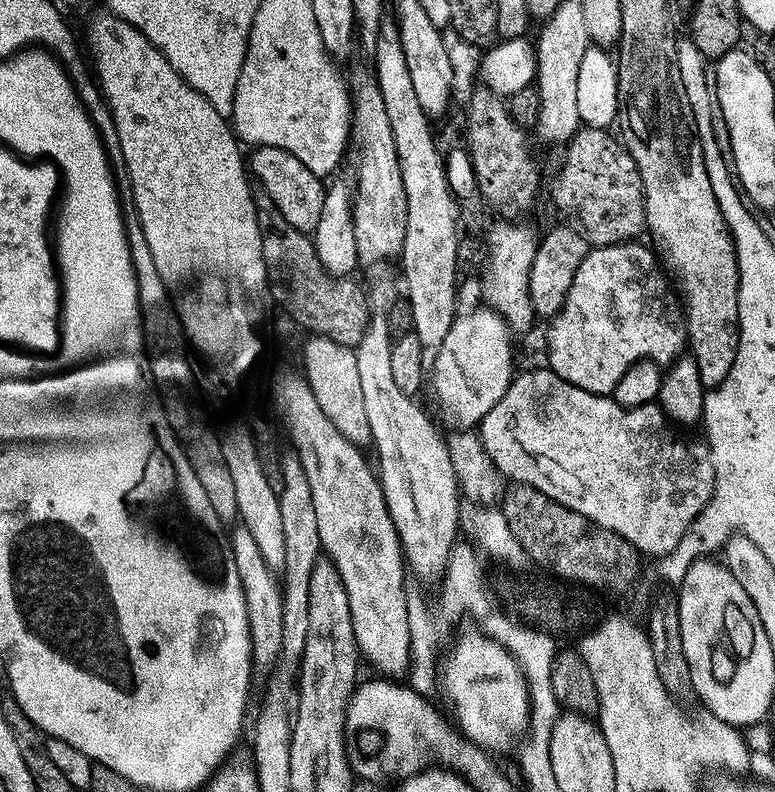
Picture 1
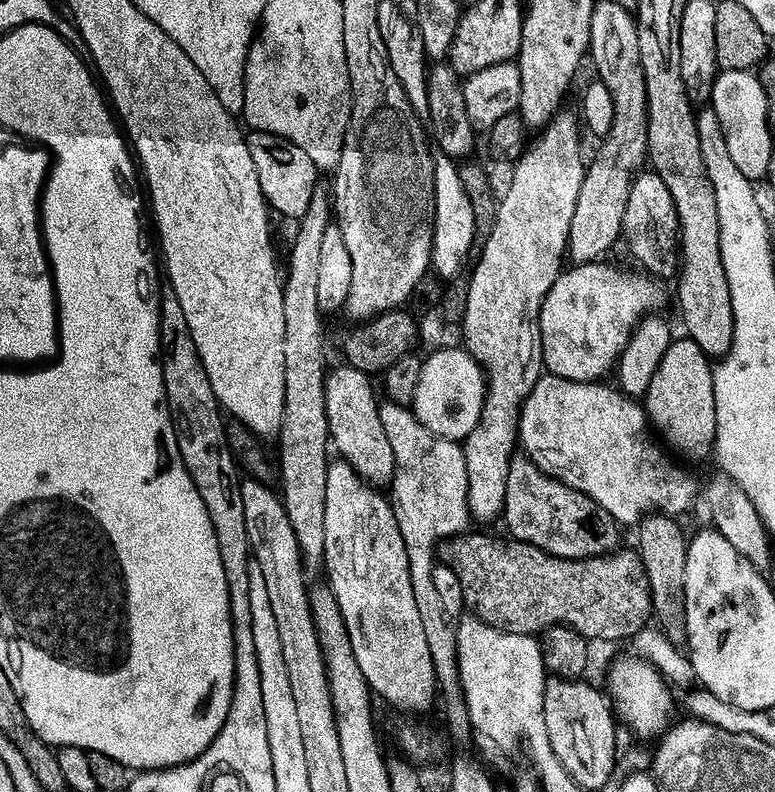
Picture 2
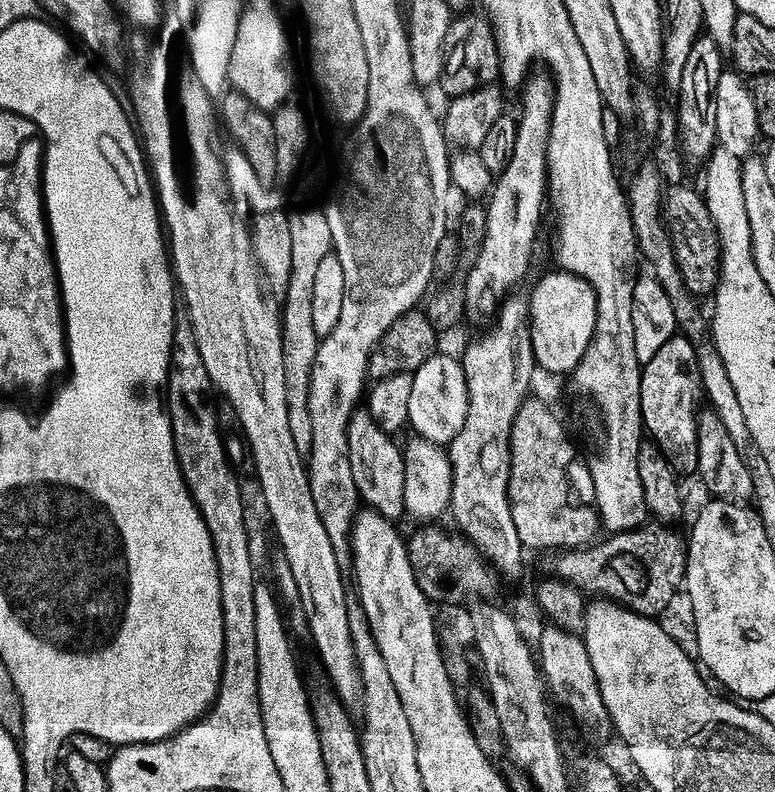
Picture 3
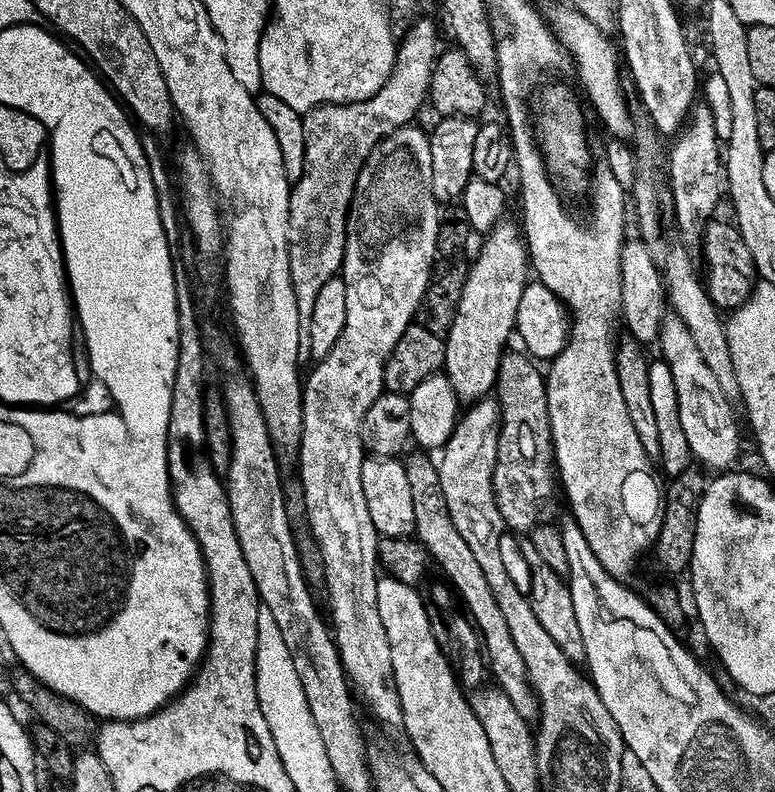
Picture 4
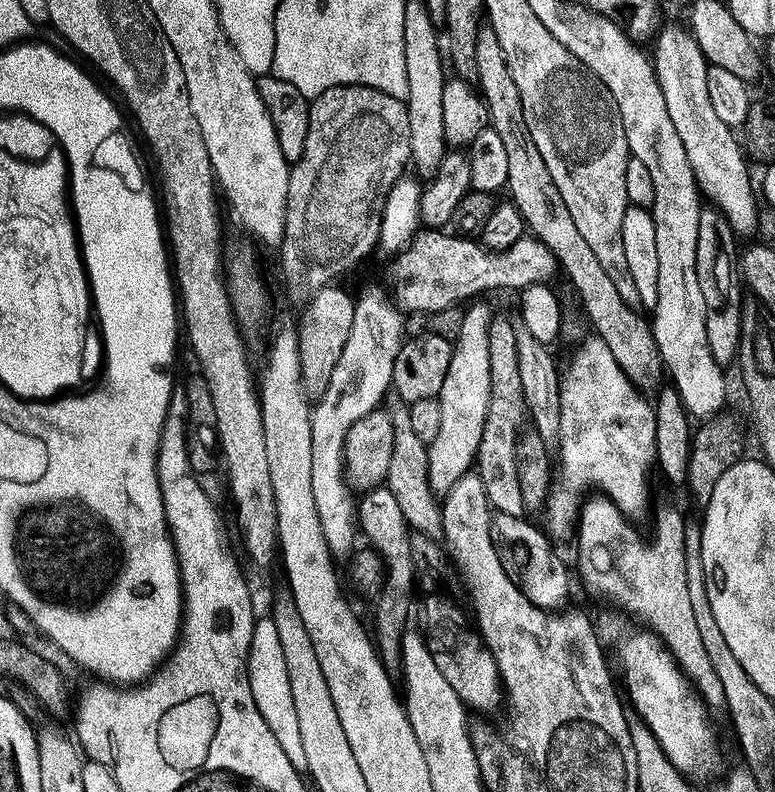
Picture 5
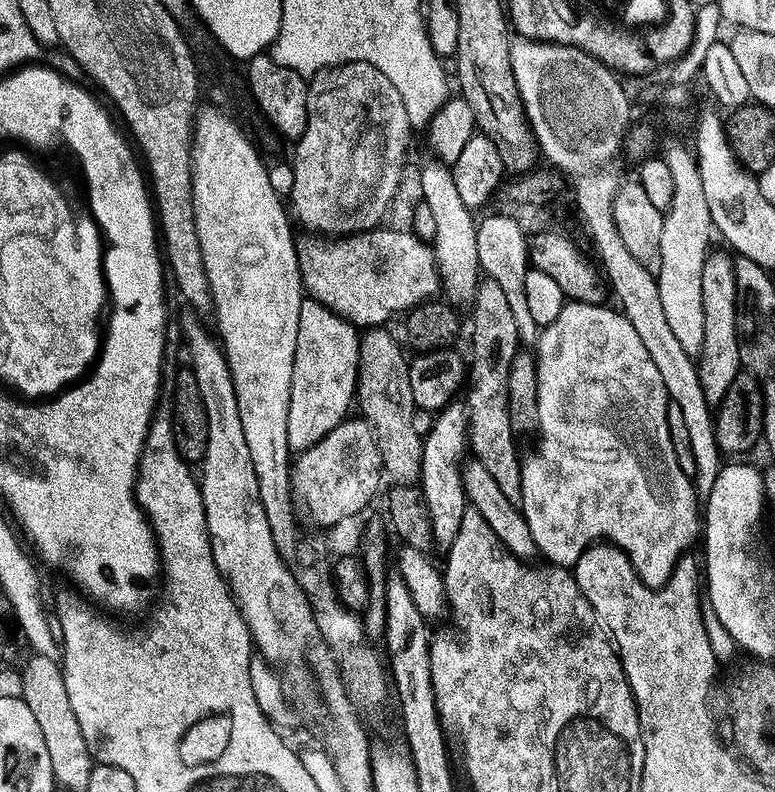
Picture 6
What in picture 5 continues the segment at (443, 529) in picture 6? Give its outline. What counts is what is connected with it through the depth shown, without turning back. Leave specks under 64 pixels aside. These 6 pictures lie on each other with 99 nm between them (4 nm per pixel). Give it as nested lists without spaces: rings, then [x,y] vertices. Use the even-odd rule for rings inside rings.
[[[472,302],[463,309],[462,326],[452,341],[450,367],[438,397],[442,418],[438,434],[428,446],[428,481],[432,491],[443,494],[454,486],[458,478],[476,461],[476,451],[482,442],[482,430],[486,424],[486,410],[490,404],[490,344],[488,331],[494,312],[488,304]]]

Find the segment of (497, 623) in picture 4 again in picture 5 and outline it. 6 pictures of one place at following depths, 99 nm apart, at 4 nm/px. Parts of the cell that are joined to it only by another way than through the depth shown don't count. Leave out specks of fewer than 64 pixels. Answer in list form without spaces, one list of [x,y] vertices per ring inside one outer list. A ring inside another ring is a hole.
[[[399,407],[391,409],[390,412],[394,424],[394,444],[393,453],[390,454],[390,470],[386,487],[393,492],[409,529],[412,532],[421,532],[427,538],[440,542],[444,539],[440,513],[442,504],[428,481],[428,446],[422,442],[422,438],[418,438],[418,434],[414,434],[414,426],[410,426],[408,408]]]

